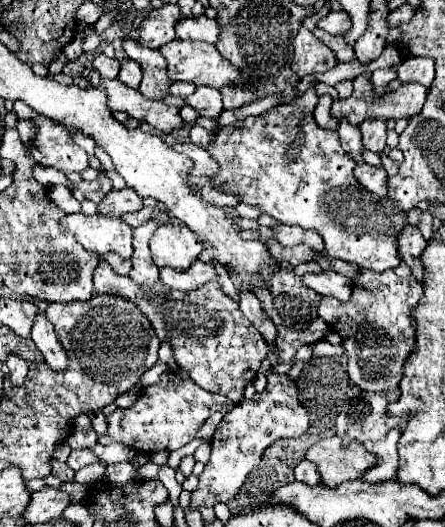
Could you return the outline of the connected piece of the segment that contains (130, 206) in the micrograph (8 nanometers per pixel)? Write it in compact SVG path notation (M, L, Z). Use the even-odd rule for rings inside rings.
M124 187L120 191L112 189L100 203L98 203L98 213L108 215L108 217L122 217L124 213L136 213L140 211L142 199L134 193L134 189Z

